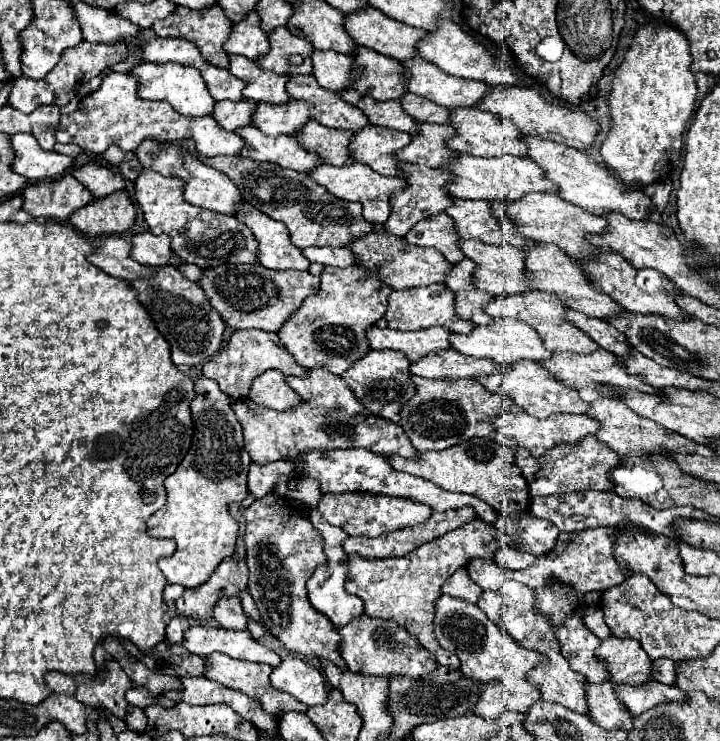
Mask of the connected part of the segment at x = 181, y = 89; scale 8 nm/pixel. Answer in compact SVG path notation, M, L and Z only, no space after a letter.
M142 62L140 66L136 66L132 70L132 74L136 74L136 78L140 80L140 88L138 88L140 98L166 100L176 112L180 112L184 116L208 116L214 112L216 100L210 96L206 82L202 80L198 68L194 68L194 66L182 66L182 64L174 64L174 62L166 62L166 64Z

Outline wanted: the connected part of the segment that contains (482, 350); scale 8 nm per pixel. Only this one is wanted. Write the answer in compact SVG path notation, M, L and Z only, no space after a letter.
M500 318L494 324L476 326L470 334L452 334L450 344L452 344L452 348L456 348L458 352L462 352L466 356L492 358L494 362L500 362L500 364L514 364L520 360L538 362L538 360L548 360L552 356L552 352L544 346L538 332L534 328L530 328L526 322L514 320L514 318Z

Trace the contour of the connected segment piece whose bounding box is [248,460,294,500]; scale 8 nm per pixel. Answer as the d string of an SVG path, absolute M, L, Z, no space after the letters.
M278 460L278 462L272 462L272 464L264 464L264 466L258 466L258 464L250 464L250 472L248 472L248 492L258 500L262 496L266 496L268 492L272 492L276 480L280 474L286 474L286 476L294 476L294 462L288 462L288 460Z

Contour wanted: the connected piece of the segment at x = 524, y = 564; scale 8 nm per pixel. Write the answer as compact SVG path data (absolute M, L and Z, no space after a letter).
M498 548L494 560L496 560L504 570L514 572L514 570L522 570L522 568L528 568L530 564L534 564L534 558L536 558L536 556L530 556L530 554L520 552L520 550Z

